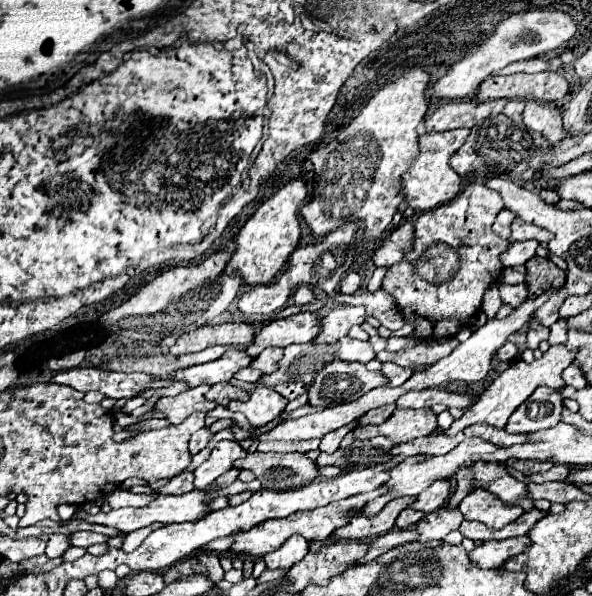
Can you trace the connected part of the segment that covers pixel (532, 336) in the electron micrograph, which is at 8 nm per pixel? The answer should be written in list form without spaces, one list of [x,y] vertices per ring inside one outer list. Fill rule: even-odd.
[[[530,323],[530,329],[528,329],[528,347],[530,349],[536,349],[540,341],[548,339],[548,329],[542,327],[540,323]]]

